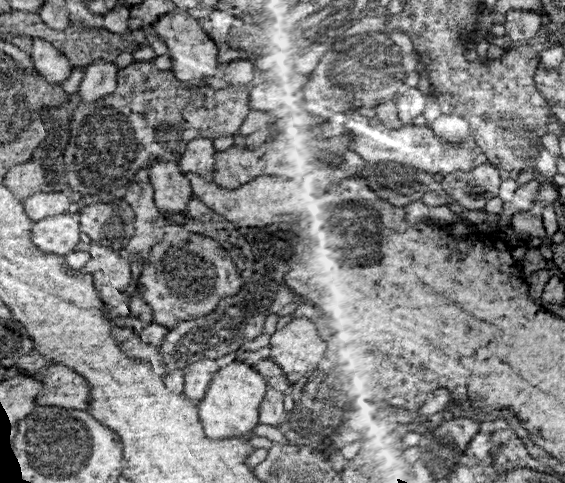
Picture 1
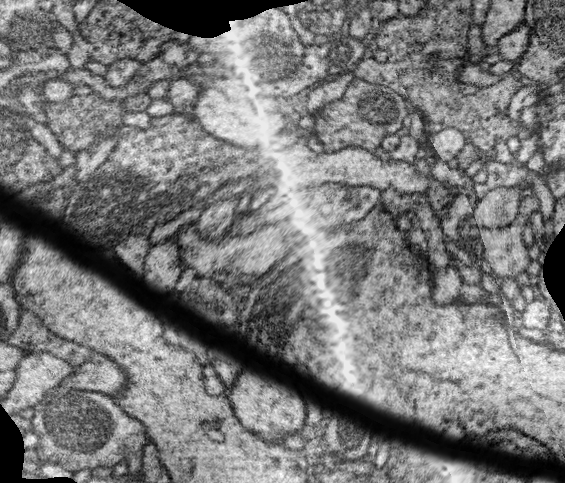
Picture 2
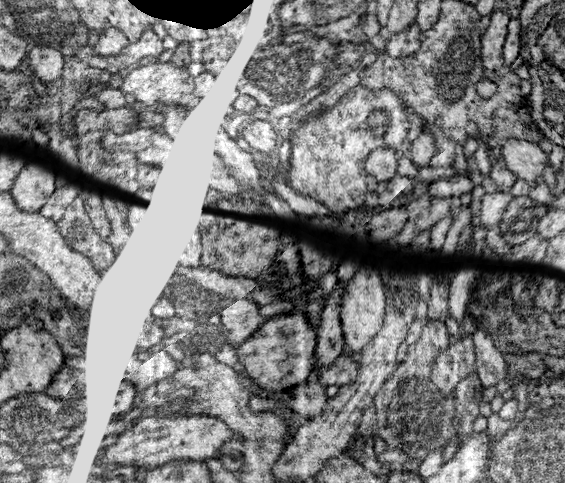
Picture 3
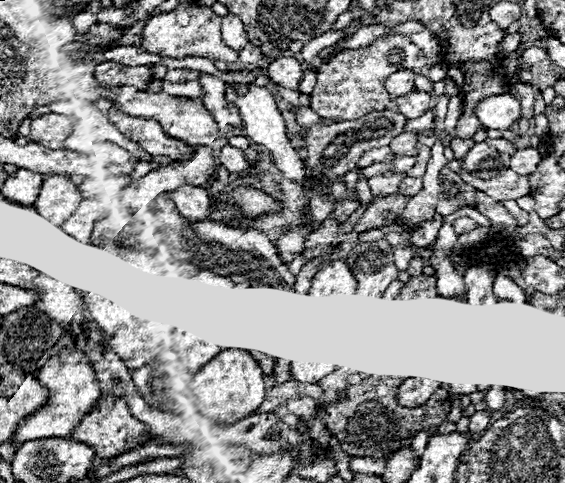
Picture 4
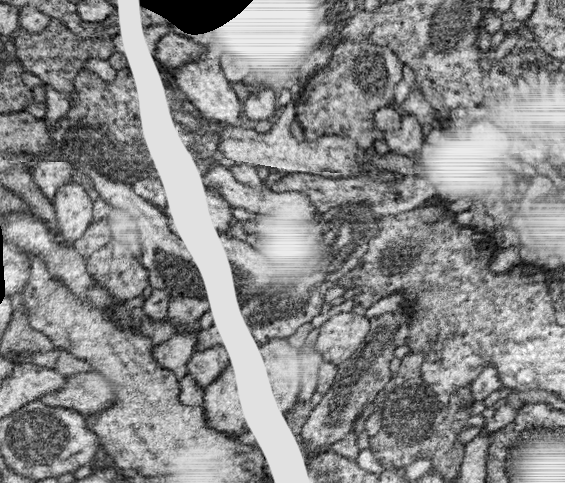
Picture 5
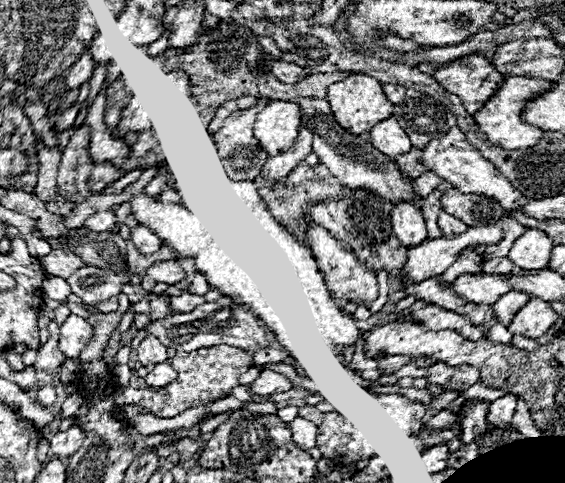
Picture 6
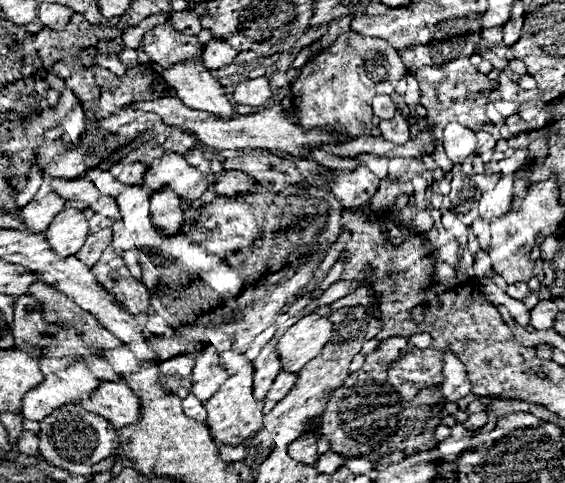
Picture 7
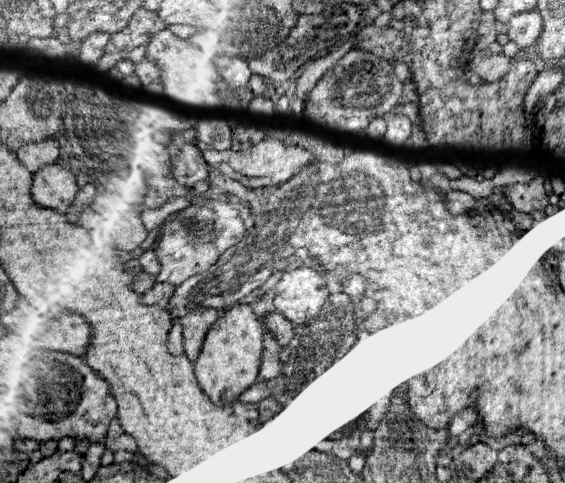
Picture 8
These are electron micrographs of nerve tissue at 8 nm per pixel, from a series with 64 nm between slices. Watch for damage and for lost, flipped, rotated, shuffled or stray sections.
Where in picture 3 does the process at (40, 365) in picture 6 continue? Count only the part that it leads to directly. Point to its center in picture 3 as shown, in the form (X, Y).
(556, 153)

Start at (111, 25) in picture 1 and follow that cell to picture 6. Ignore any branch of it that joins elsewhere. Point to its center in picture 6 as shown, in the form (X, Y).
(434, 459)

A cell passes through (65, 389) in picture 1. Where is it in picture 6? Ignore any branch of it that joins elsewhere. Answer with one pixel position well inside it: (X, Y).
(473, 78)

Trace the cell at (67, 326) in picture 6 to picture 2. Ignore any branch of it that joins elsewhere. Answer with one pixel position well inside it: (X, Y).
(447, 145)

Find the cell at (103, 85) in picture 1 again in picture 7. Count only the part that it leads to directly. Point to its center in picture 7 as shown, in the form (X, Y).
(71, 114)

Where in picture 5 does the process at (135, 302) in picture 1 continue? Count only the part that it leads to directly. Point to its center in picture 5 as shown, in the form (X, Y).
(156, 305)

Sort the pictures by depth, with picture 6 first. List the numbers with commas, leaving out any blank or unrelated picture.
6, 4, 3, 7, 5, 2, 8, 1

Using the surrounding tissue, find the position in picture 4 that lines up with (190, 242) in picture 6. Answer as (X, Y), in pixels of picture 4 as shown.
(378, 210)

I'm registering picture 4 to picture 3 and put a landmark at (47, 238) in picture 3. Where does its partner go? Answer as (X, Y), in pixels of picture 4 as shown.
(64, 298)

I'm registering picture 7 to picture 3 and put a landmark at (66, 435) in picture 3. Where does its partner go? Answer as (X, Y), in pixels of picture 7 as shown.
(75, 476)

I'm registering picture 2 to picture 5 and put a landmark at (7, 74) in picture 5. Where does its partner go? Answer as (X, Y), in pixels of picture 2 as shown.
(32, 149)

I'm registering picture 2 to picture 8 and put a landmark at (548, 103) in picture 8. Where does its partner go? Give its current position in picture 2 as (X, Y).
(538, 102)

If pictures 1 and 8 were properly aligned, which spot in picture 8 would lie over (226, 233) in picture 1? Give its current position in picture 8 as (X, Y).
(238, 196)

